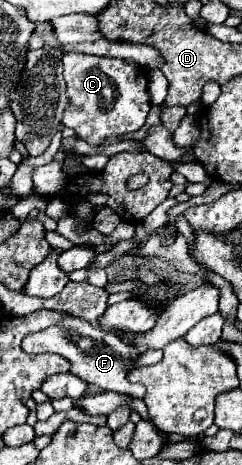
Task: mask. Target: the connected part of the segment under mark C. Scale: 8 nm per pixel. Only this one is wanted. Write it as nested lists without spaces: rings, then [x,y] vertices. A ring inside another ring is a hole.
[[[68,52],[62,58],[64,62],[64,80],[66,80],[66,94],[68,94],[68,108],[64,112],[62,124],[72,128],[82,140],[92,146],[102,144],[110,136],[124,136],[144,126],[144,120],[150,110],[148,98],[148,74],[138,64],[128,64],[122,58],[108,58],[108,56],[90,56],[90,54],[76,54]]]

